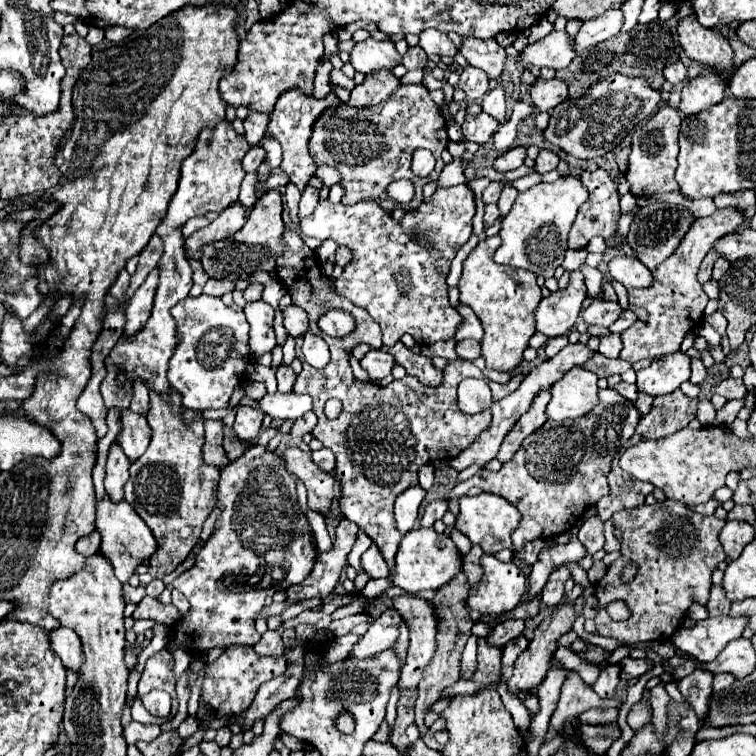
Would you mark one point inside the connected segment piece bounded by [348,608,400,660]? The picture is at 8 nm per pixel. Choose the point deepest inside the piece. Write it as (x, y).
(382, 633)

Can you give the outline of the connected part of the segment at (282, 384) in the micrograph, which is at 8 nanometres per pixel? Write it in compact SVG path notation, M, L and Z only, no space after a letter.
M280 364L280 366L276 368L276 378L278 378L278 390L280 390L280 392L290 392L296 374L294 374L292 366Z

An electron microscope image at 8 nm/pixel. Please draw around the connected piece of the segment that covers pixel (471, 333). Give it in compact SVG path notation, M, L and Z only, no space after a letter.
M458 304L456 306L458 314L462 316L462 324L458 326L458 332L456 332L456 340L464 340L464 338L472 338L472 340L478 340L484 336L484 328L480 324L480 320L476 318L476 314L466 306L466 304Z

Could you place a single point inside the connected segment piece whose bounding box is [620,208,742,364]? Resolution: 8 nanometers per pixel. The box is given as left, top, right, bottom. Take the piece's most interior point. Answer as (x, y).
(675, 301)

